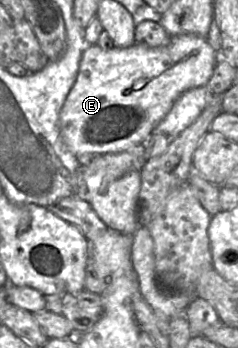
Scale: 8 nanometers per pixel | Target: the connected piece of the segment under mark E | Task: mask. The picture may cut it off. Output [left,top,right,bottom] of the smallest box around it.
[59,34,218,164]

